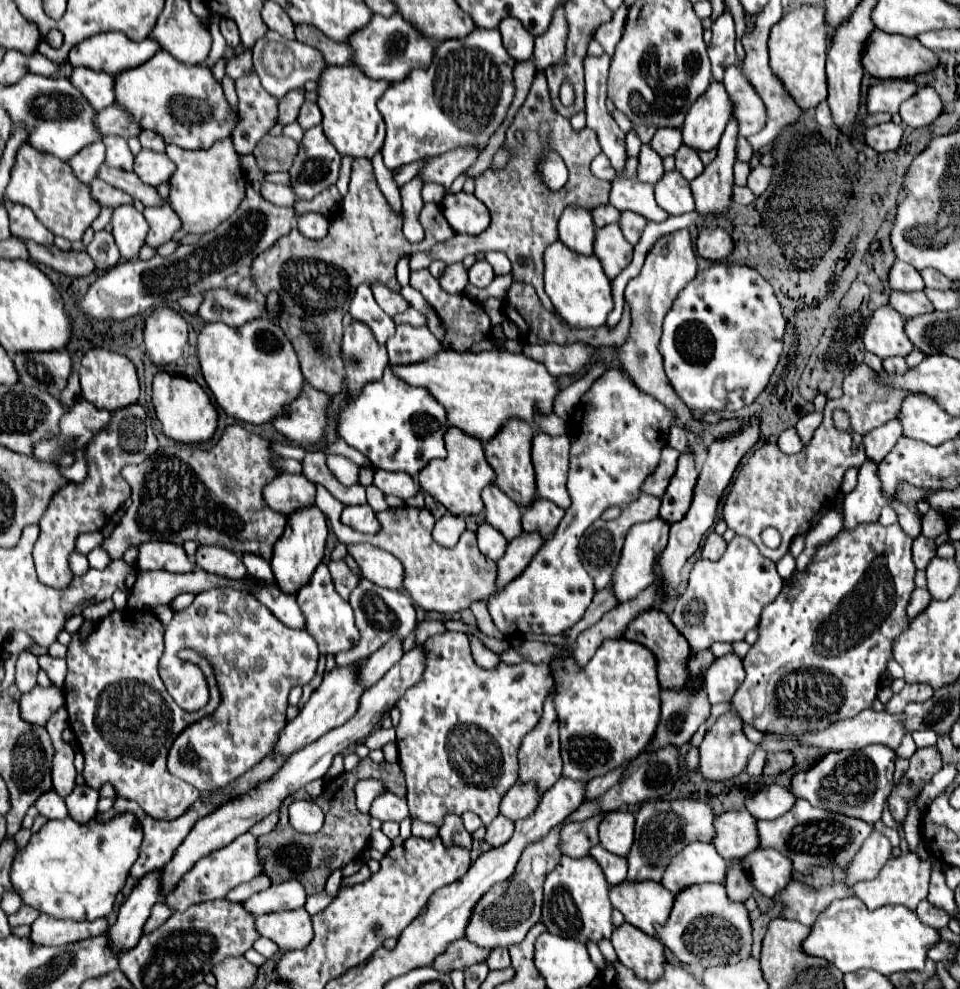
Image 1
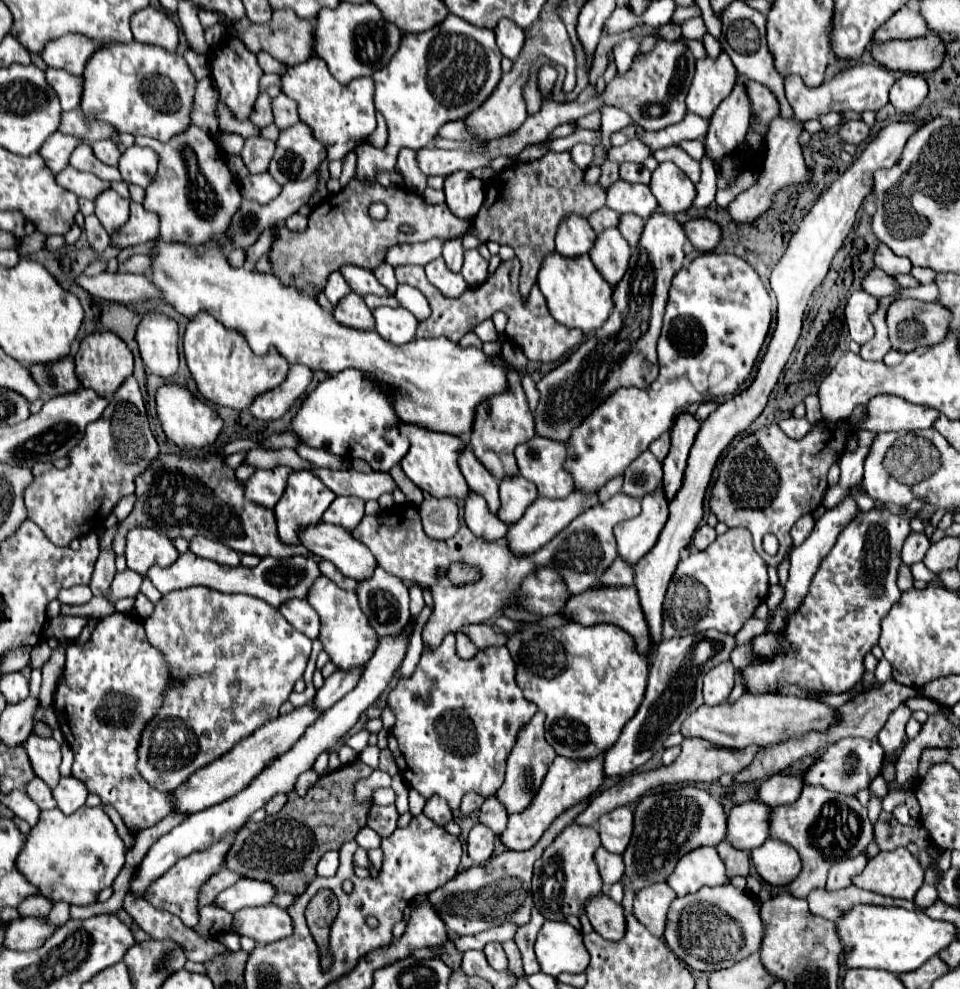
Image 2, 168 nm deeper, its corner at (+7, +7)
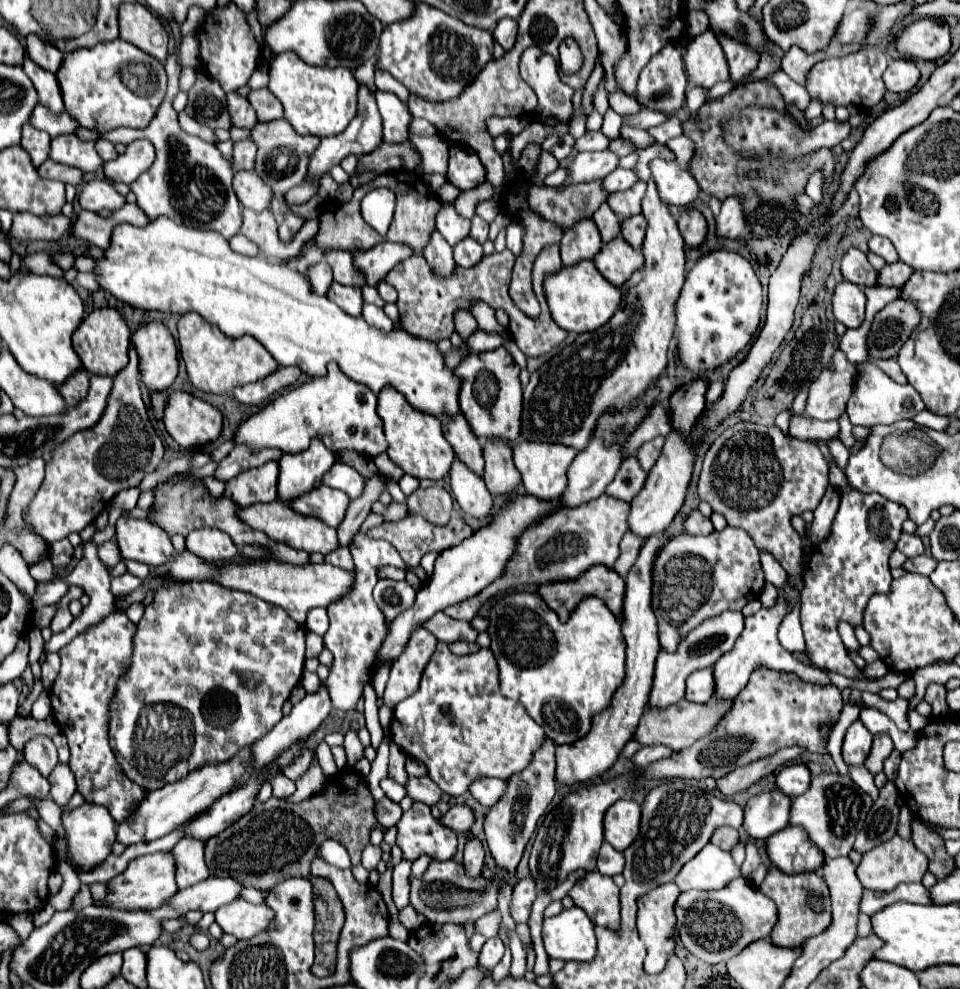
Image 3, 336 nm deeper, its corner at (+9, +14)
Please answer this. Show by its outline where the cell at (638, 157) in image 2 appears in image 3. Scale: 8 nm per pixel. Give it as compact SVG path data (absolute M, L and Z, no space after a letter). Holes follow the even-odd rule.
M602 150L602 152L578 152L574 156L574 160L566 166L566 172L568 172L566 182L560 184L558 188L566 188L566 186L572 186L572 184L582 184L582 182L602 180L616 166L618 166L618 156L608 152L608 150Z

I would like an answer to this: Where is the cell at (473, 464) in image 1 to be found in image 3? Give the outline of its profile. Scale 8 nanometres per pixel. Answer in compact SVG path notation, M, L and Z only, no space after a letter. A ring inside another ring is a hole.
M384 388L384 392L380 392L376 398L376 412L382 420L382 428L388 440L386 454L390 456L390 460L394 460L406 474L414 478L442 480L450 470L454 450L442 434L440 420L436 416L424 416L424 412L416 412L416 408L412 408L412 404L408 404L404 396L400 396L400 392L396 392L394 388Z

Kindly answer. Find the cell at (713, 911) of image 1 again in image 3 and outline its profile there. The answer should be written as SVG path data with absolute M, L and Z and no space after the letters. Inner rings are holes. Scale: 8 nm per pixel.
M736 878L722 890L692 890L682 894L676 902L676 918L680 940L688 952L708 964L716 964L740 954L750 942L768 938L778 922L778 910L776 904L768 896L760 894L748 878Z

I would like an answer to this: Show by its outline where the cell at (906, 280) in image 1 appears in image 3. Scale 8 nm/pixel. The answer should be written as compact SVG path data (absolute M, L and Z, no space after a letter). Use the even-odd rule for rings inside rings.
M872 236L870 242L868 242L870 250L878 256L882 256L888 264L890 262L898 262L898 256L896 256L896 248L894 244L888 240L888 238L882 238L882 236Z

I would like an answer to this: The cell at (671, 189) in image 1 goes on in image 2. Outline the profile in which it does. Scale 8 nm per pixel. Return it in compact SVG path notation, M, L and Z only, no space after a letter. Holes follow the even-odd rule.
M670 161L660 163L658 169L652 173L650 189L662 211L668 215L690 209L692 199L696 197L694 183Z

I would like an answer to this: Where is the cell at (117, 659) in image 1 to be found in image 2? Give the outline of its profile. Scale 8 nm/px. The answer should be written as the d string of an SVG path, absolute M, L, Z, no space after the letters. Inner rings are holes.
M114 611L98 621L86 643L68 647L66 667L54 693L54 713L66 743L74 751L72 775L84 781L90 793L100 795L102 803L114 805L126 827L136 831L156 825L174 811L174 791L158 791L150 787L142 775L138 775L138 743L146 723L150 723L150 719L158 713L158 707L162 707L164 691L176 687L178 683L182 683L182 679L174 679L170 665L162 659L162 651L150 647L142 619Z

